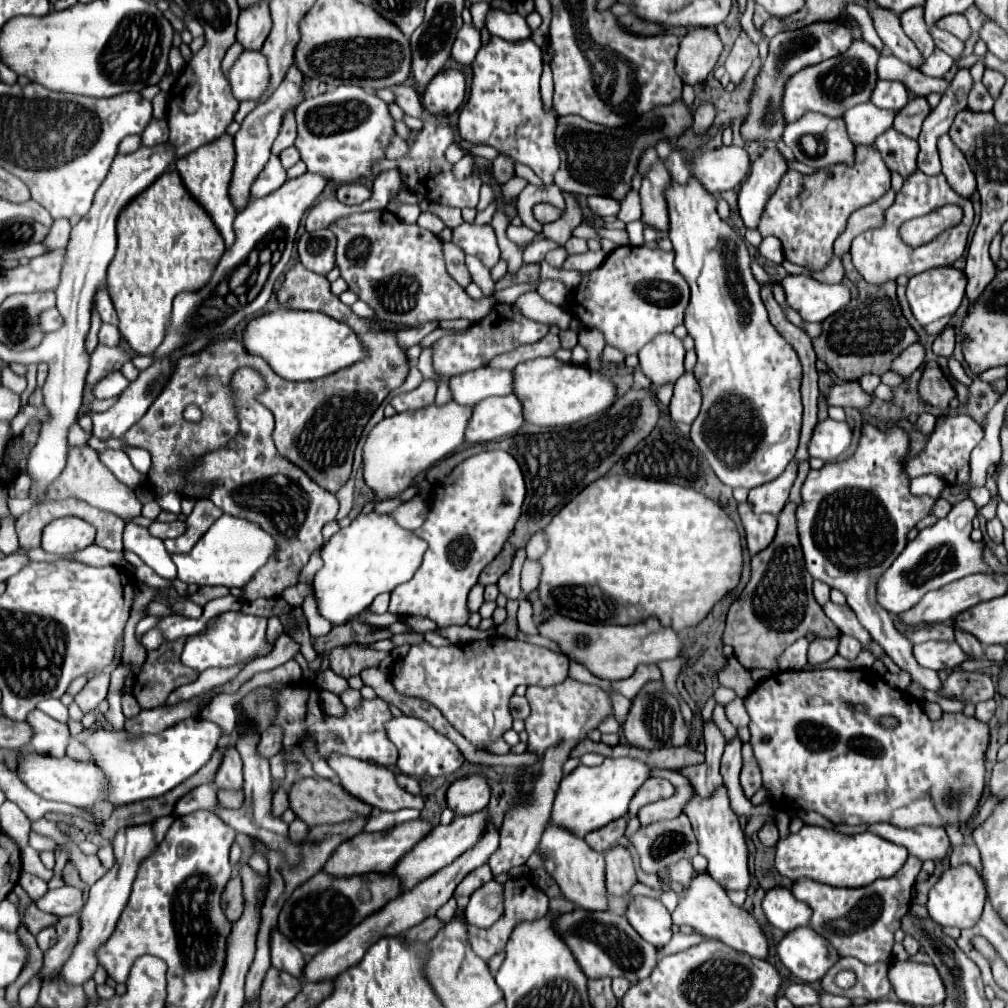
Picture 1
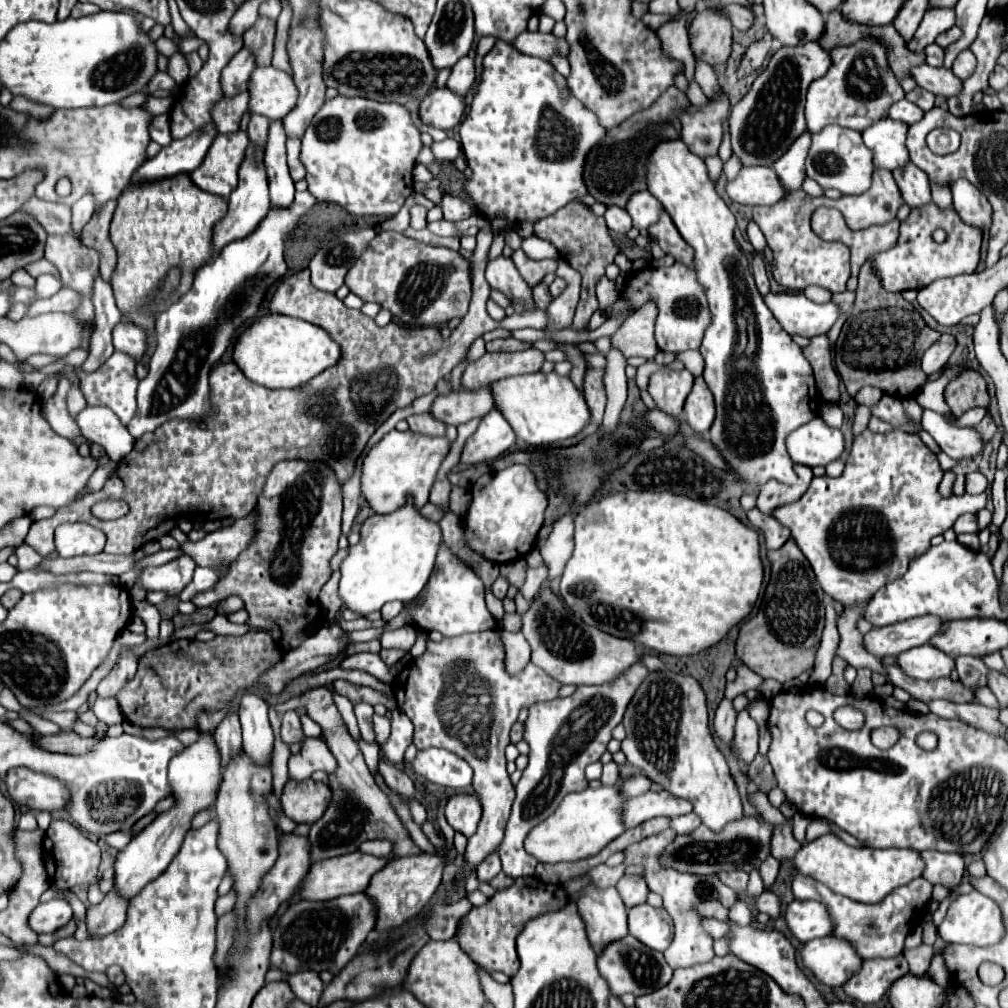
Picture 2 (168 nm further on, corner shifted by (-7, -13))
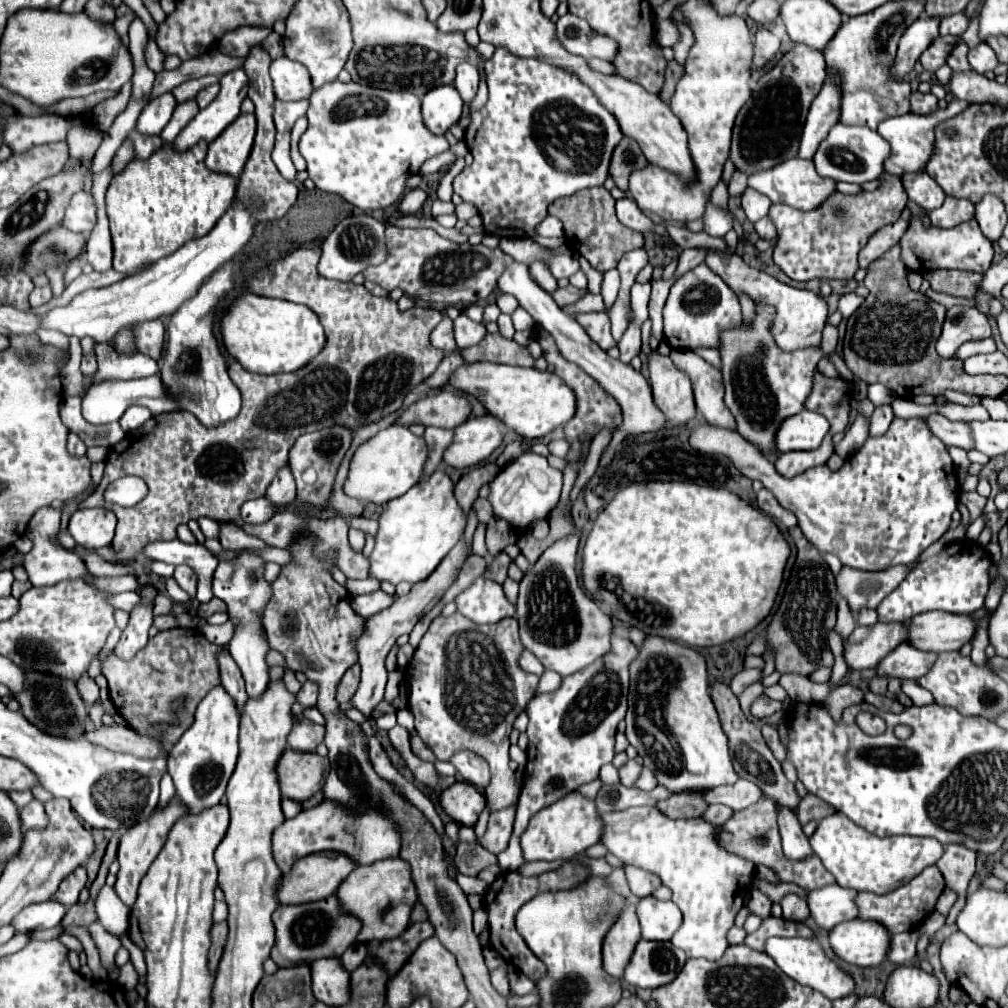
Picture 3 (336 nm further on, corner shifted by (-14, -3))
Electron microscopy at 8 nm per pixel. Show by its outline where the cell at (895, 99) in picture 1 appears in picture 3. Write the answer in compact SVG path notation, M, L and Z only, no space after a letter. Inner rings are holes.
M914 92L910 98L910 106L912 112L916 114L930 114L934 110L938 110L938 98L934 94L922 94L922 92Z

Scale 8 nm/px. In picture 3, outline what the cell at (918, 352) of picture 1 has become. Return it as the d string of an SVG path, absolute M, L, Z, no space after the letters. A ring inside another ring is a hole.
M952 306L946 310L942 336L938 338L936 350L944 358L952 358L956 350L970 340L982 340L992 334L988 316L976 306Z

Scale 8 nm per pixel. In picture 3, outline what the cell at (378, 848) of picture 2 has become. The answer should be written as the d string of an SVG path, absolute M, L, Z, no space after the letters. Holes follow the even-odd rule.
M322 800L316 808L302 810L296 818L284 820L284 824L278 826L272 836L274 860L282 872L288 872L292 864L306 854L328 852L328 850L350 856L358 866L374 864L378 860L398 856L400 842L402 842L402 836L391 814L384 808L375 810L369 807L365 812L357 814L342 808L334 800Z

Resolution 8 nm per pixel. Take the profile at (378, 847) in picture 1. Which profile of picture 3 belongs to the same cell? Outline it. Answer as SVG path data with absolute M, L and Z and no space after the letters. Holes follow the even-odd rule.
M318 852L304 856L302 860L296 860L294 868L288 874L282 874L282 884L278 886L278 904L302 904L302 902L314 902L322 900L336 892L340 882L356 868L356 864L338 852Z

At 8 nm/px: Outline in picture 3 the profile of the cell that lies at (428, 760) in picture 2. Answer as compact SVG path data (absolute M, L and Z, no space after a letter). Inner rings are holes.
M458 752L450 758L450 762L456 766L456 770L460 772L460 776L474 784L476 788L484 790L486 784L490 784L490 768L488 764L474 752Z

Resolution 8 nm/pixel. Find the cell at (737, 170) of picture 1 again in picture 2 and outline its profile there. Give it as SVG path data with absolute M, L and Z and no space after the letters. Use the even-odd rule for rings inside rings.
M767 166L741 168L735 180L727 182L725 192L733 202L747 206L773 206L787 196L775 178L775 170Z

